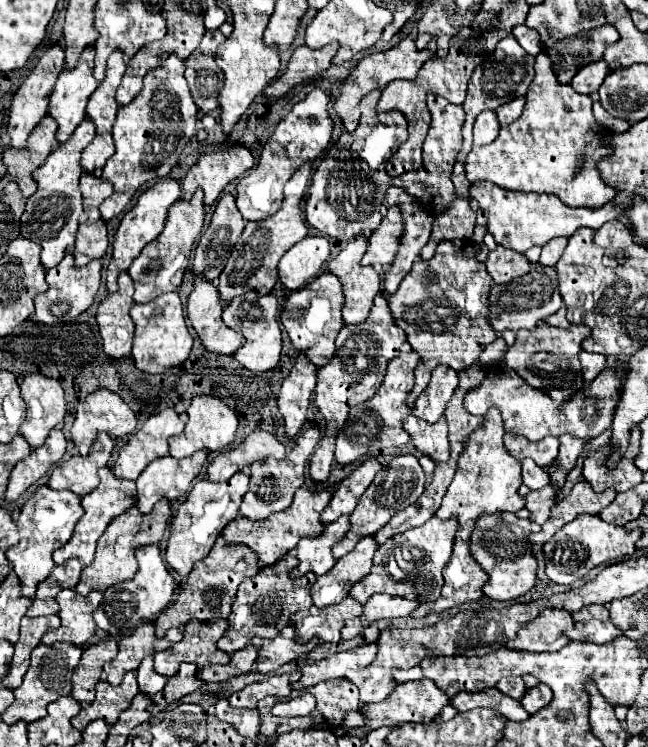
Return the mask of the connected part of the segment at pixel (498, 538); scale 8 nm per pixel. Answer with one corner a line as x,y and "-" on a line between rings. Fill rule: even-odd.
493,513
479,517
471,535
471,553
489,575
489,581
483,587
487,597
509,601
523,597
533,589
537,581
537,559
533,557
533,545
527,539
527,533
531,531
539,531
539,525
529,519
519,519
513,513

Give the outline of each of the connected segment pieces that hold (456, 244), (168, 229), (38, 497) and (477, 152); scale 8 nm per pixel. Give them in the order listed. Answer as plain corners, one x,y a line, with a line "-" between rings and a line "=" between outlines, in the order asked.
439,241
435,255
429,261
417,259
413,263
413,269
405,275
399,289
389,295
389,307
395,315
395,323
407,333
407,339
411,347
419,353
419,365
415,369
415,387
409,395
407,403
413,403
415,397
427,387
431,379
431,371
437,365
449,365
455,371
465,371
467,367
475,365
479,361
481,351
497,339
497,331
489,323
489,291
493,287
493,279
485,269
485,263
477,261
477,253
473,247
473,241
=
195,191
195,195
189,201
179,199
171,205
163,233
155,241
147,243
143,247
143,251
139,253
139,257
129,267
131,279
135,281
135,295
133,295
135,303
149,303
163,293
175,291
181,285
183,275
189,269
191,251
195,247
195,241
197,241
199,233
203,231
203,221
205,221
203,191
=
39,485
37,491
31,495
31,499
21,507
21,513
17,519
21,541
7,551
7,559
21,579
21,595
33,597
37,583
47,579
47,575
55,567
53,551
63,547
69,541
79,517
83,517
81,497
67,489
55,491
49,485
=
547,53
535,57
535,77
525,95
523,115
507,127
499,137
483,147
473,147
465,161
465,173
471,183
491,181
511,191
553,193
567,207
599,209
615,199
615,189
603,183
597,163
609,151
611,135
591,113
591,97
559,83

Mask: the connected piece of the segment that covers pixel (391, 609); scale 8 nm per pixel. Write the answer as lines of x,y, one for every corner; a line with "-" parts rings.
385,593
373,595
365,605
363,605
363,619
369,623
379,621
379,619
393,619
393,617
407,617
417,609
419,603
403,599
403,597
391,597

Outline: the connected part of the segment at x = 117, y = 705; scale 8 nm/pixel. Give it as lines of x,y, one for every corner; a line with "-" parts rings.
129,671
129,673
125,673
121,685
111,685
107,681
99,681
95,687
95,691
97,691
95,701
91,705
83,707
81,713
71,719
73,727
83,731
83,727
95,719
105,719
107,725
113,725
119,719
119,715
131,705
133,697
139,693
135,679
136,674

